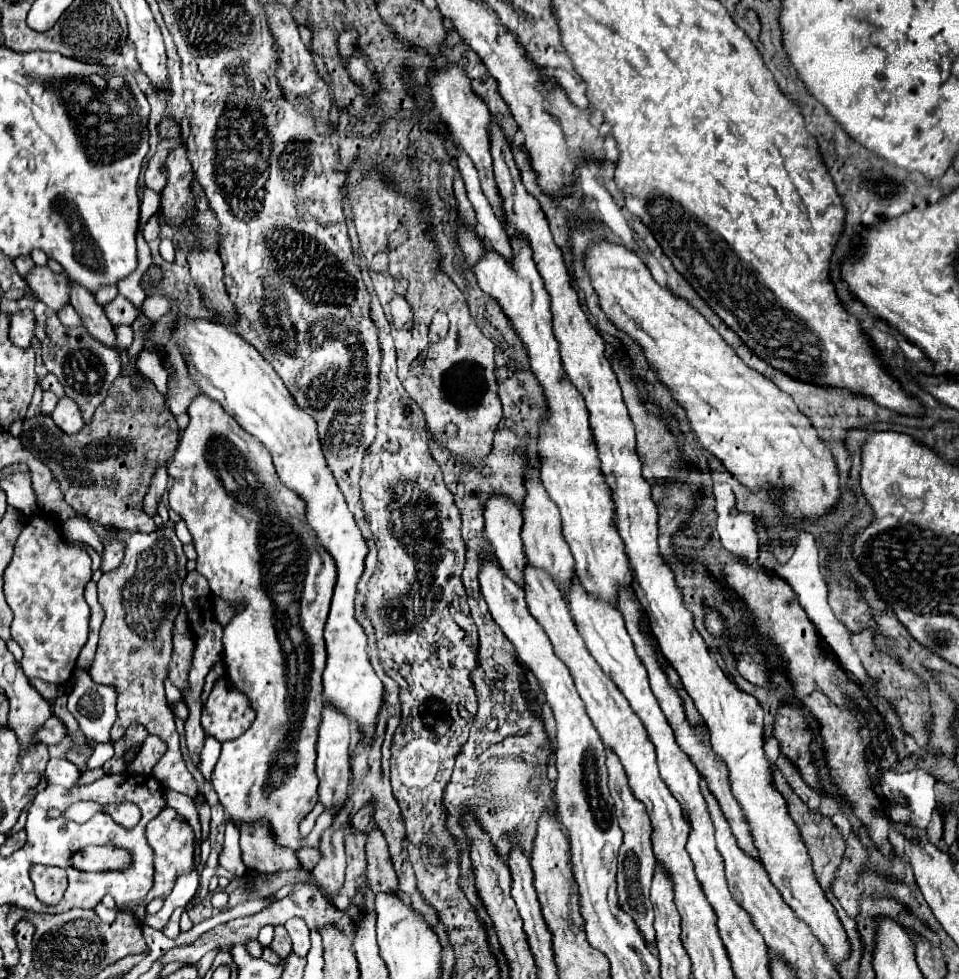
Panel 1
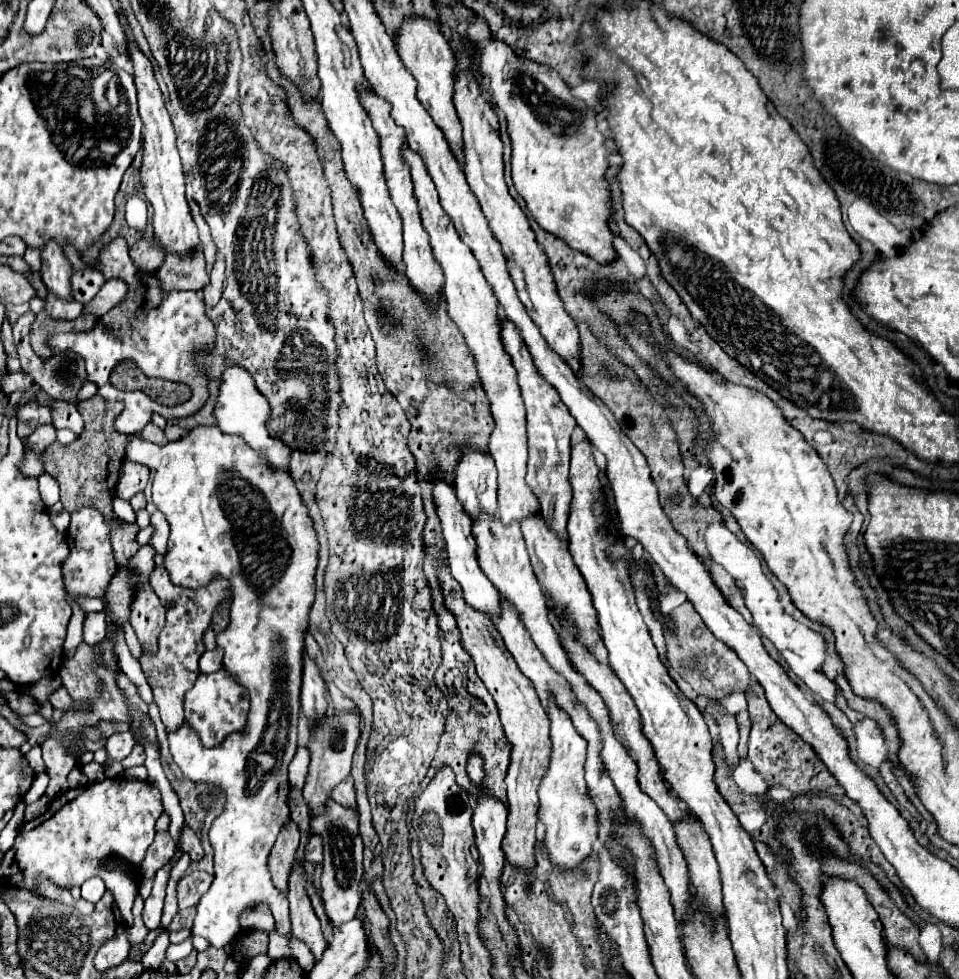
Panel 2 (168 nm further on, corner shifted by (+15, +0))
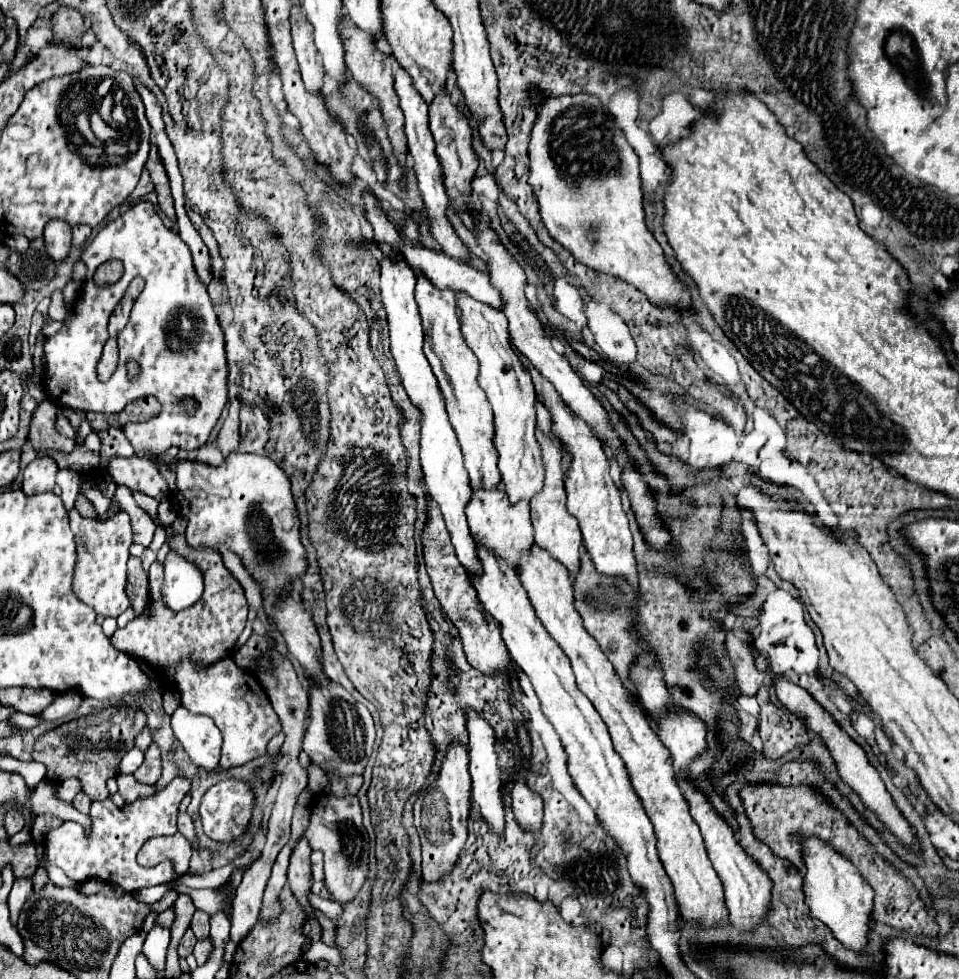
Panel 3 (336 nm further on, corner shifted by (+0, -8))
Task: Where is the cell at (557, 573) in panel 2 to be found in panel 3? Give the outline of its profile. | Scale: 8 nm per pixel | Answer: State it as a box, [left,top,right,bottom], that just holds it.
[531,428,581,578]

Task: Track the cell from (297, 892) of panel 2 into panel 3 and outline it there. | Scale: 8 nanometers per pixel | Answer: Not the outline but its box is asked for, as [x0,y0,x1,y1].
[287,838,315,918]

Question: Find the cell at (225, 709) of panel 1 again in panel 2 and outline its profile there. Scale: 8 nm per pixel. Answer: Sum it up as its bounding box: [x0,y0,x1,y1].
[184,670,250,748]

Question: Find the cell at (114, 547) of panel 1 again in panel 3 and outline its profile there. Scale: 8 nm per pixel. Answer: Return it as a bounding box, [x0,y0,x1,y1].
[69,510,133,618]

